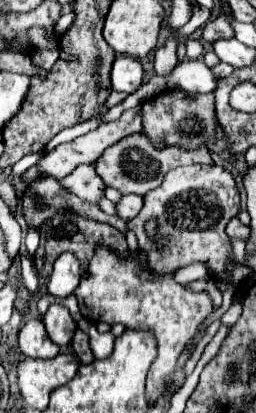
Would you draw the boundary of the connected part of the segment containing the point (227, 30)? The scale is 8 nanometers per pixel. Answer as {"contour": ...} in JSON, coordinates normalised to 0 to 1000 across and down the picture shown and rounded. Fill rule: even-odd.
{"contour":[[[852,39],[844,48],[813,53],[797,63],[797,77],[789,77],[789,92],[805,102],[844,102],[859,92],[914,92],[914,73],[898,68],[891,53],[875,53],[875,39]]]}

